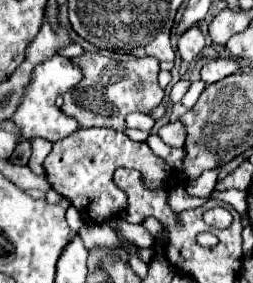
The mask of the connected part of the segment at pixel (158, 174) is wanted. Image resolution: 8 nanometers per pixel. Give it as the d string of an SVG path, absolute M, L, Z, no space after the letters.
M81 128L77 134L53 142L53 150L43 166L51 188L79 210L85 224L109 222L125 210L125 192L113 184L113 172L117 168L139 170L147 186L161 186L171 174L167 162L155 156L145 142L133 142L125 132L111 128Z

